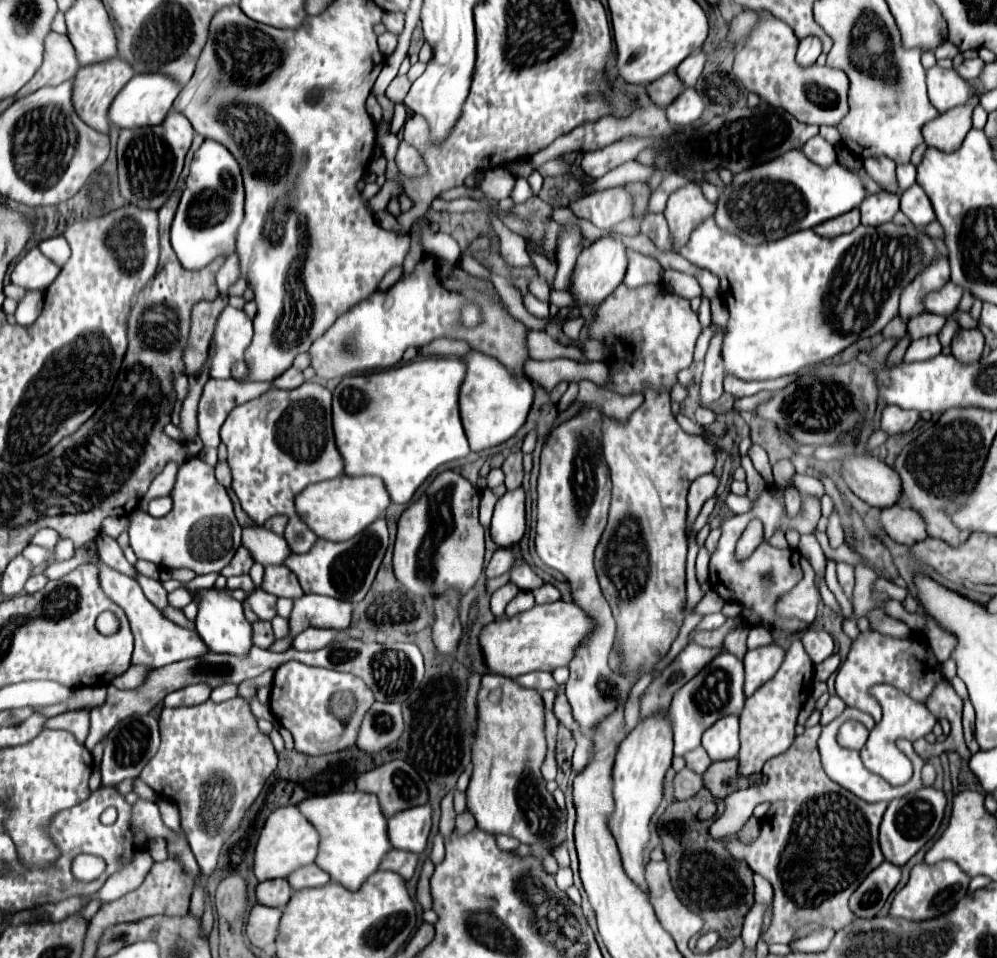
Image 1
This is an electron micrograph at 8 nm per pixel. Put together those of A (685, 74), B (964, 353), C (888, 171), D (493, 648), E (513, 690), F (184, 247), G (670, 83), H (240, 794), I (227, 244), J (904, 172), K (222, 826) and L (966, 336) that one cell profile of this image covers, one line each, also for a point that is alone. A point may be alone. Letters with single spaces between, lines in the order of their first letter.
A
B L
C
D
E
F I
G
H K
J

